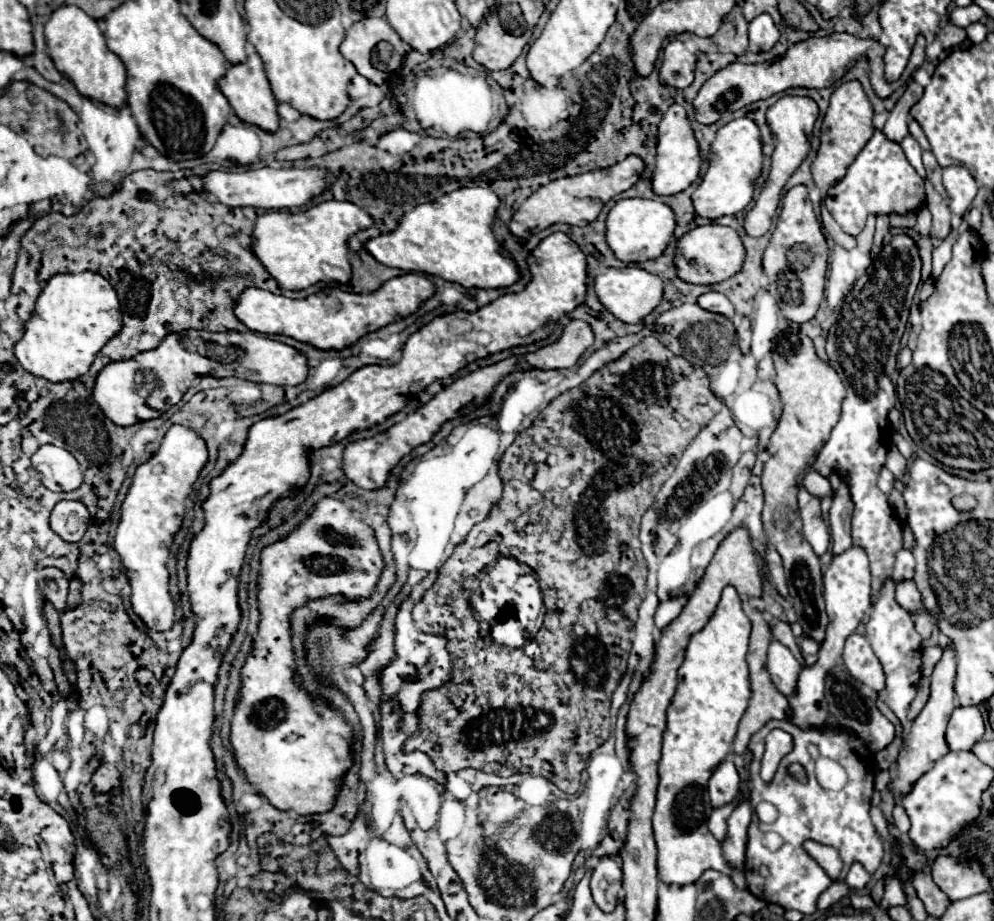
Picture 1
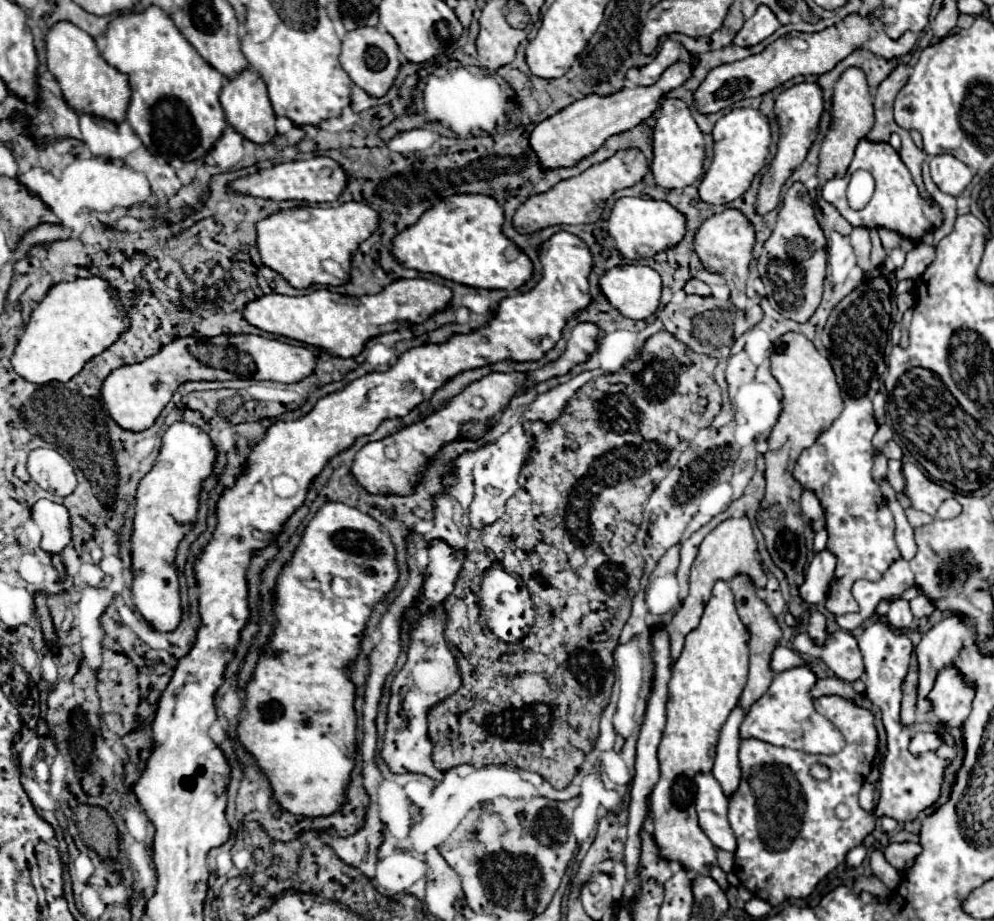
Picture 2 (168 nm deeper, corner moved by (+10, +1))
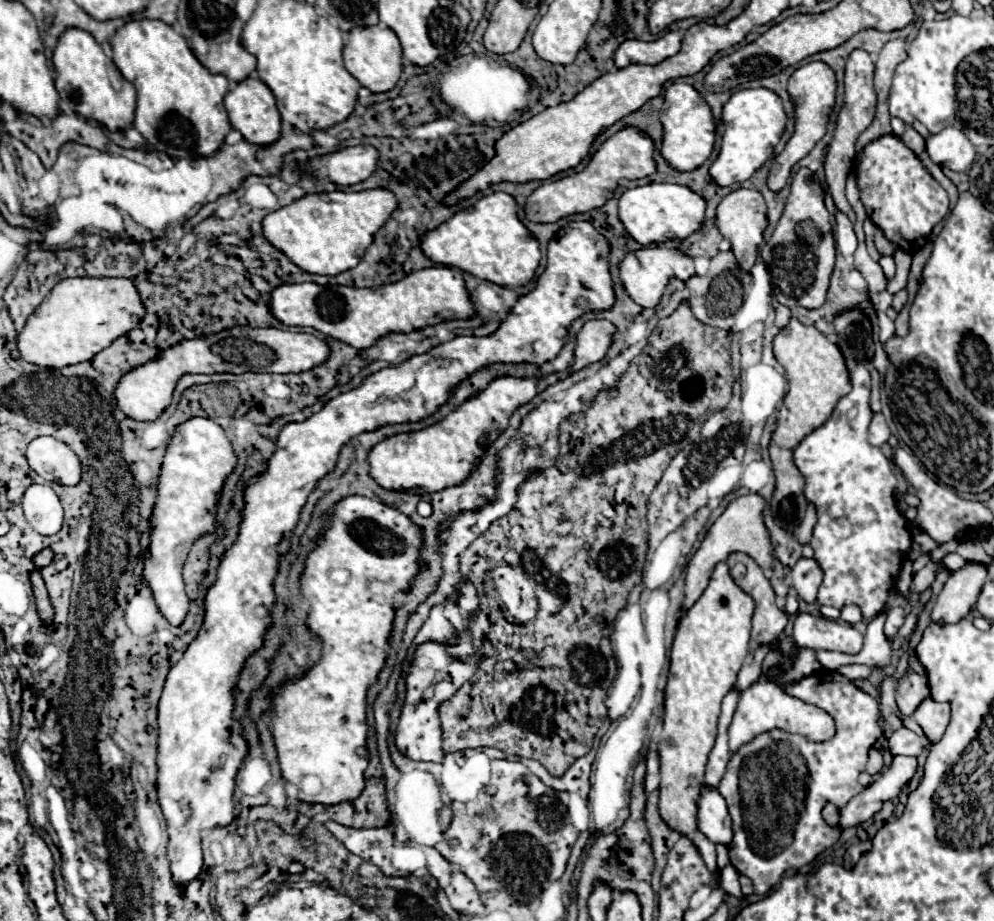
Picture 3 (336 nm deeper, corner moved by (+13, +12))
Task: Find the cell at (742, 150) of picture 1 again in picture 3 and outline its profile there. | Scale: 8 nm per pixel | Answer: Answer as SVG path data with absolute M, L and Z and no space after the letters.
M744 89L734 93L724 105L722 123L722 147L710 165L710 177L720 187L732 187L734 183L742 183L752 177L752 173L772 155L772 149L780 141L780 135L786 127L786 113L780 97L770 89Z

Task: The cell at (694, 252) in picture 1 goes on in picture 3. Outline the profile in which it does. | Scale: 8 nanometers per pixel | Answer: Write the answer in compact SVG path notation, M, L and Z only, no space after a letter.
M736 189L736 191L728 193L716 209L716 225L718 225L718 231L722 233L722 237L730 241L732 253L736 255L740 269L750 271L756 261L758 245L762 243L762 235L766 229L766 203L764 203L762 195L758 191L750 191L750 189Z

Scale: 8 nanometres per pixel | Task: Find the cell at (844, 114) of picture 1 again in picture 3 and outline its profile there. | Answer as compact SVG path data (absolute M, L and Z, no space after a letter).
M854 49L846 61L846 71L844 71L844 107L838 113L836 119L836 131L834 131L834 139L828 147L826 153L826 161L824 161L824 173L826 173L826 183L830 189L830 195L834 199L834 205L838 207L838 211L842 211L844 215L848 215L850 221L854 221L854 211L844 195L844 185L848 179L848 173L852 171L852 159L856 155L856 139L858 135L872 123L874 113L876 113L876 93L872 87L872 75L874 75L874 63L870 59L870 55L862 49Z

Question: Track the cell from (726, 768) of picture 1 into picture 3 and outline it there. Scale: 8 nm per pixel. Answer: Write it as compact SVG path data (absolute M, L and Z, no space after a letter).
M706 783L700 785L698 795L698 829L712 843L730 845L732 841L732 823L726 801L716 787L708 787Z

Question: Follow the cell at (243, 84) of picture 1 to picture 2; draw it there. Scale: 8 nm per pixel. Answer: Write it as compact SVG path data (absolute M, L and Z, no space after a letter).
M243 70L237 78L229 80L223 90L221 90L221 106L225 110L227 122L233 130L237 130L243 138L255 142L255 144L265 144L271 142L273 136L277 134L275 130L275 112L271 108L269 96L267 96L267 86L265 82L251 70Z

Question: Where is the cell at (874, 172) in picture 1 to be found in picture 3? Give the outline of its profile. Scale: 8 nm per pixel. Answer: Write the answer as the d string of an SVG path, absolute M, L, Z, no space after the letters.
M882 135L868 143L854 159L856 185L868 217L884 235L914 255L928 241L932 227L948 213L948 195L940 183L922 167L920 159L896 135Z

